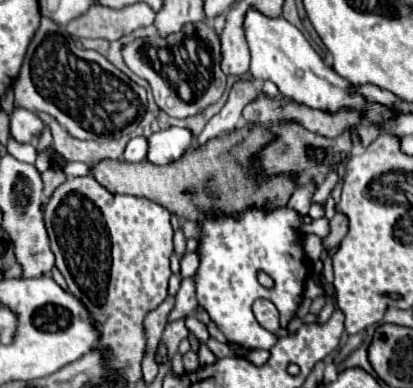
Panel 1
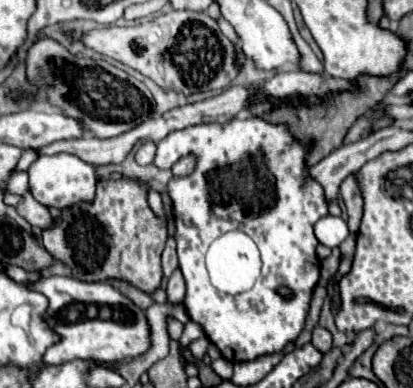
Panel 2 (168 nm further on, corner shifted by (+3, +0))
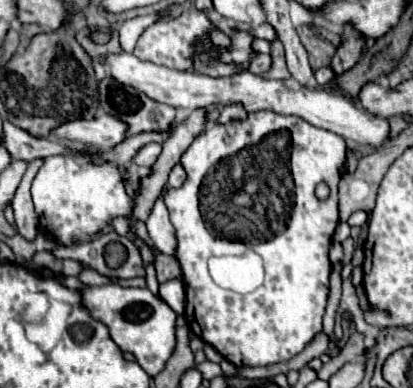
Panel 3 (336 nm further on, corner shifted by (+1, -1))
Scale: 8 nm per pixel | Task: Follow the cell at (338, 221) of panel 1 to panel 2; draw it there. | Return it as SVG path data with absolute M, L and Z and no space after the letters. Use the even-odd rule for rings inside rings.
M350 174L342 182L340 196L348 210L348 228L350 228L350 232L356 232L360 226L360 220L362 220L362 206L364 206L364 198L362 198L362 190L358 186L356 174Z

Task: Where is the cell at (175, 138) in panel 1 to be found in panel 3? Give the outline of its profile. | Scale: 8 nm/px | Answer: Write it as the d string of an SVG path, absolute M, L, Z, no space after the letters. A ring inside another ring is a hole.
M274 111L248 113L248 119L230 121L226 125L210 123L180 157L180 165L188 175L184 187L180 187L184 193L164 193L164 203L170 211L170 221L178 239L176 259L182 267L188 297L184 317L188 327L204 339L204 343L212 345L236 367L288 361L322 331L330 277L328 249L338 225L338 169L344 165L344 159L346 143L340 135L314 127L296 115L274 115ZM320 181L330 187L330 195L324 201L314 195ZM214 199L220 201L220 213L202 213L202 207L210 205ZM234 241L242 241L264 259L264 283L248 295L218 287L210 279L206 267L206 261L212 255L232 255Z

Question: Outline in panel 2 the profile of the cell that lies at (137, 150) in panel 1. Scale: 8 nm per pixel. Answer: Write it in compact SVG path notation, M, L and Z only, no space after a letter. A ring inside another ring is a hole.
M144 142L136 152L136 162L138 164L152 164L154 154L156 154L156 144L154 142Z

